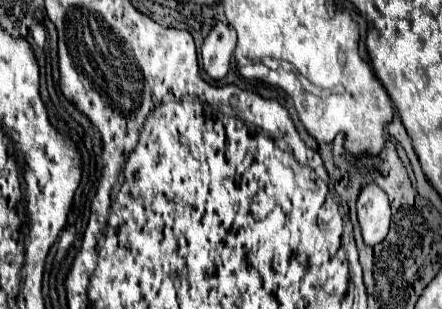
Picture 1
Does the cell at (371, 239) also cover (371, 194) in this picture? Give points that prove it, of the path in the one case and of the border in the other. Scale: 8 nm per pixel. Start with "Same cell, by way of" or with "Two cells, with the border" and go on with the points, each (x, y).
Same cell, by way of (376, 218)

